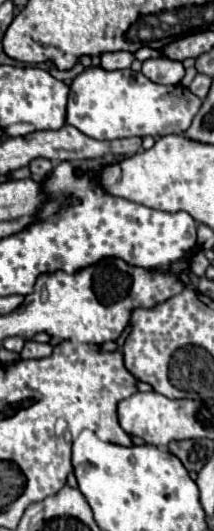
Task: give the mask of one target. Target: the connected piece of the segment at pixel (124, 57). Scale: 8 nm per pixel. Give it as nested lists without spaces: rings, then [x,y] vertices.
[[[127,51],[104,53],[101,67],[108,71],[126,69],[130,68],[134,59],[135,56]]]

